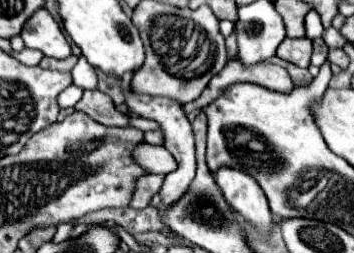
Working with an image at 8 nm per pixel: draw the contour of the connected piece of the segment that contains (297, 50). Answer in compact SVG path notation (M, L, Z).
M285 37L277 49L277 57L297 65L297 67L309 67L309 59L313 53L313 41L311 39L291 39Z

